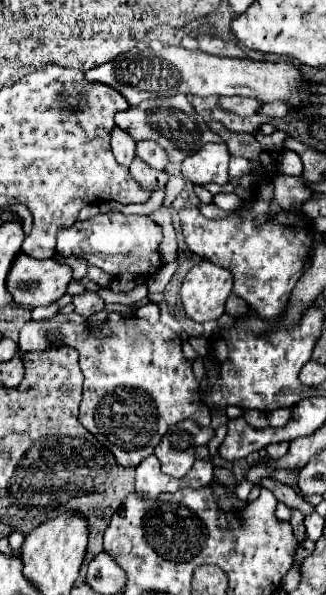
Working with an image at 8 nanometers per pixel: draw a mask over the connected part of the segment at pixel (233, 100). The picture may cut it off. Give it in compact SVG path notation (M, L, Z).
M219 97L217 105L229 113L249 117L257 112L262 103L256 99L249 99L249 97Z

